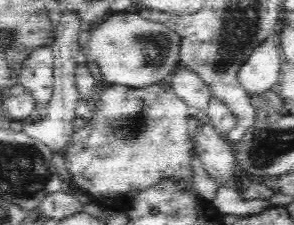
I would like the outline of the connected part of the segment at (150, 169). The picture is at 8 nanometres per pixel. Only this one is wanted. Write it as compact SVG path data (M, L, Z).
M169 79L139 89L107 85L93 109L89 123L71 135L65 153L69 173L91 201L109 205L123 195L135 197L141 189L167 175L193 181L193 125L189 121L193 109L175 93Z

